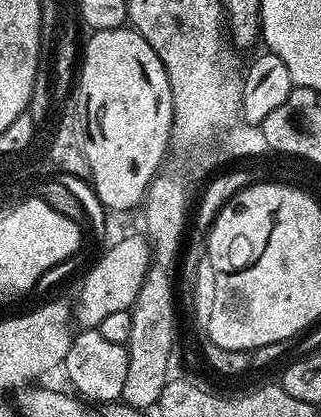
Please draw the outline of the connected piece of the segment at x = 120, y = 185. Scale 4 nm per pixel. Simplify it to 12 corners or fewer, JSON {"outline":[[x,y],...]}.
{"outline":[[132,27],[92,33],[92,186],[140,205],[173,135],[167,70]]}

